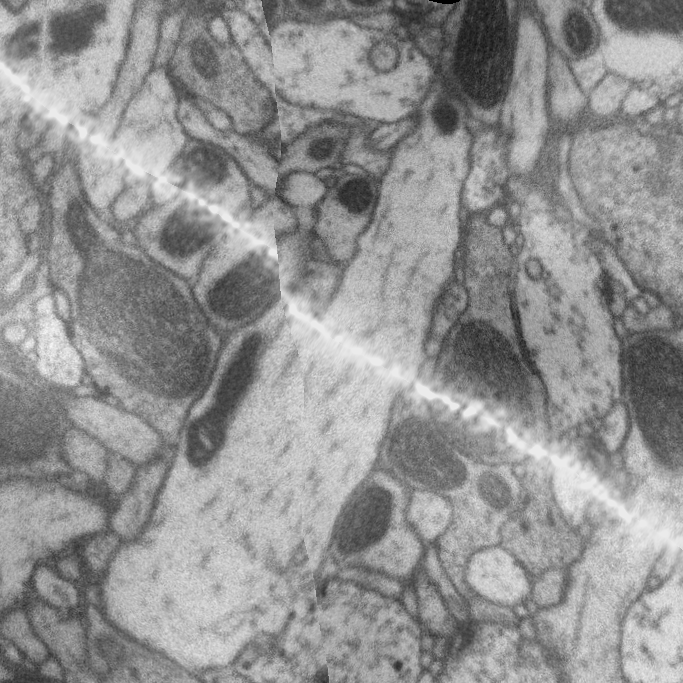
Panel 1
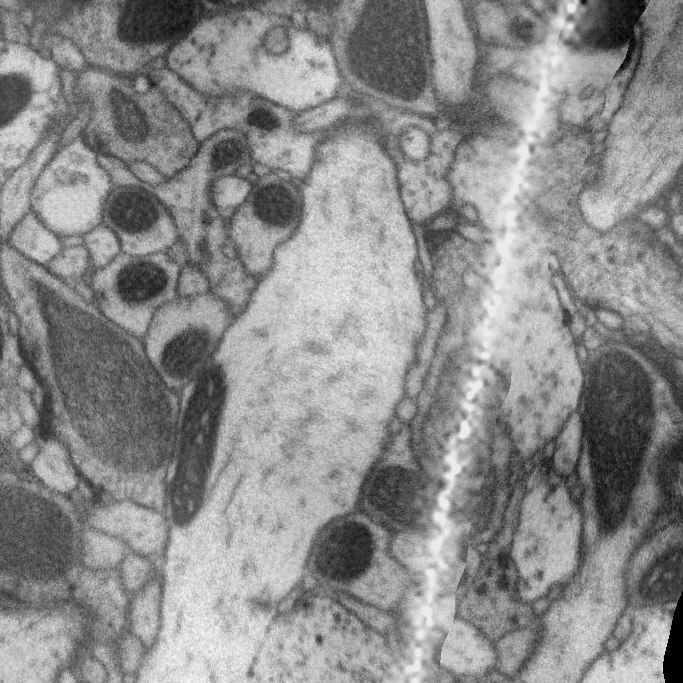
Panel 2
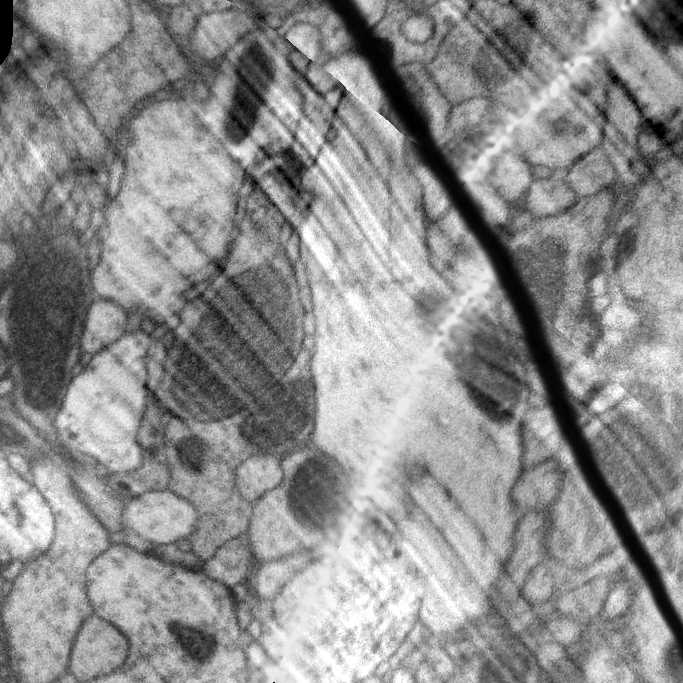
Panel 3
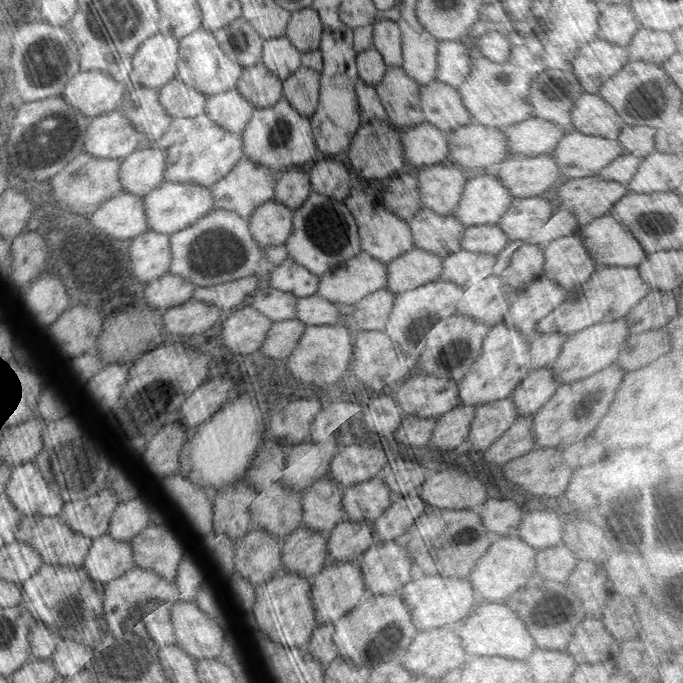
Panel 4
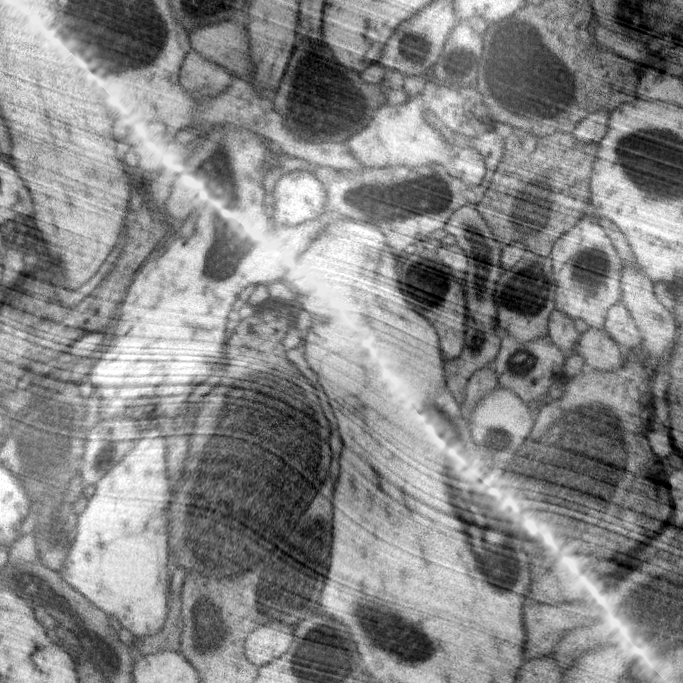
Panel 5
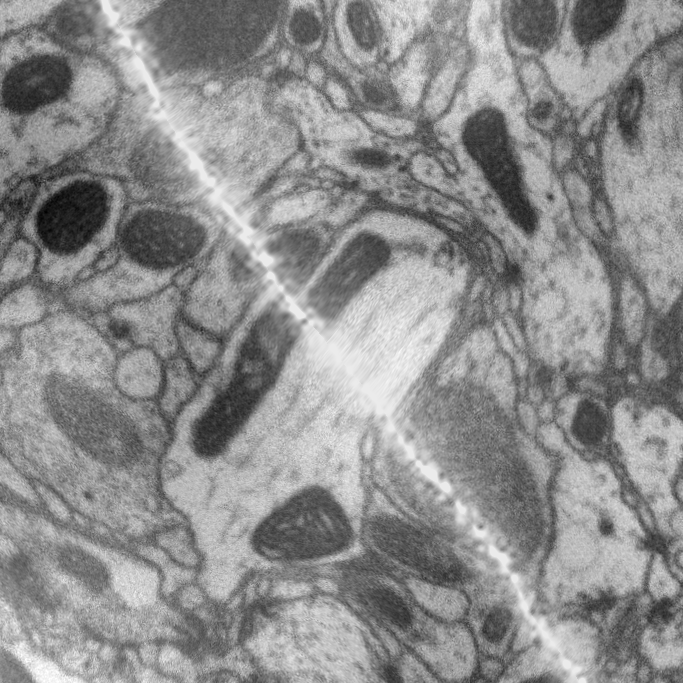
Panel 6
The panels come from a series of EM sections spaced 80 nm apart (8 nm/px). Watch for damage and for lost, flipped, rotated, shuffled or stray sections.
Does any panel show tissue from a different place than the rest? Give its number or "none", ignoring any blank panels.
4

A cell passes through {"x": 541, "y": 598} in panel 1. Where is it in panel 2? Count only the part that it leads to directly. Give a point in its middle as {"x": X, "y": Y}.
{"x": 512, "y": 651}

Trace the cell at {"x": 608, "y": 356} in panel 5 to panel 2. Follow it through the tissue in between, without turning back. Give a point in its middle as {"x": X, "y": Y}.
{"x": 71, "y": 263}

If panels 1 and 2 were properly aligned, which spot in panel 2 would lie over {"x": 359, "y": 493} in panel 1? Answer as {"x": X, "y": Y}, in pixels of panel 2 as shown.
{"x": 333, "y": 517}

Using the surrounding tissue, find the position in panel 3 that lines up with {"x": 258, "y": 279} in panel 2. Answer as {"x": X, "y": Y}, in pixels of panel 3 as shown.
{"x": 421, "y": 221}

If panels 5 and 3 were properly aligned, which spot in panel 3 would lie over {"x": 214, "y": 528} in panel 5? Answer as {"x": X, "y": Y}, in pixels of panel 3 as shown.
{"x": 191, "y": 397}

